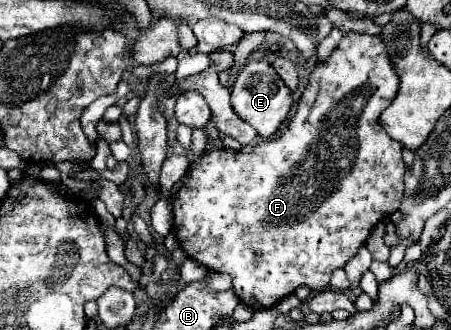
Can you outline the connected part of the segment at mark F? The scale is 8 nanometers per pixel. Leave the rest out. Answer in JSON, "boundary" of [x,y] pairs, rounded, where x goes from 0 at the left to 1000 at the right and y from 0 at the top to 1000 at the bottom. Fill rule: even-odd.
{"boundary":[[[767,100],[754,118],[745,155],[736,155],[736,167],[718,191],[705,191],[692,209],[692,239],[705,245],[705,288],[701,288],[701,306],[696,306],[692,336],[678,367],[670,361],[674,336],[670,336],[670,300],[665,300],[656,348],[643,361],[634,397],[621,415],[612,415],[608,427],[581,427],[554,464],[514,458],[514,452],[497,452],[497,445],[470,452],[466,464],[457,458],[452,470],[443,470],[426,494],[417,530],[404,548],[404,567],[381,597],[381,645],[386,645],[381,700],[386,700],[399,748],[408,755],[408,767],[421,785],[457,803],[466,821],[506,827],[519,852],[519,888],[528,894],[528,906],[541,924],[550,924],[559,936],[608,930],[625,900],[652,888],[652,876],[665,864],[683,864],[683,870],[692,870],[692,882],[714,882],[718,870],[727,870],[741,815],[763,809],[794,767],[794,755],[807,742],[807,730],[816,724],[829,682],[843,664],[851,664],[856,652],[869,652],[874,639],[882,639],[887,609],[891,609],[891,585],[896,585],[891,536],[900,518],[900,500],[891,488],[891,439],[882,427],[874,427],[869,415],[860,415],[856,397],[838,373],[843,342],[865,318],[865,306],[878,294],[878,276],[882,276],[882,227],[874,221],[874,209],[865,197],[865,179],[860,179],[856,142],[847,136],[847,118],[838,106]]]}

